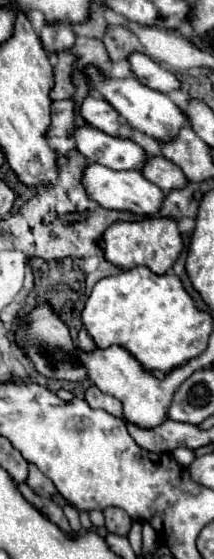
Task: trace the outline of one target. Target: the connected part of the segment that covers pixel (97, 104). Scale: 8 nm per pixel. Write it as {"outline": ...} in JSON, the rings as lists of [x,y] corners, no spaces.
{"outline":[[[87,95],[79,107],[79,113],[81,117],[101,129],[103,133],[107,135],[113,135],[117,137],[119,135],[119,127],[121,127],[121,121],[119,121],[119,113],[101,97],[93,97],[93,95]]]}

